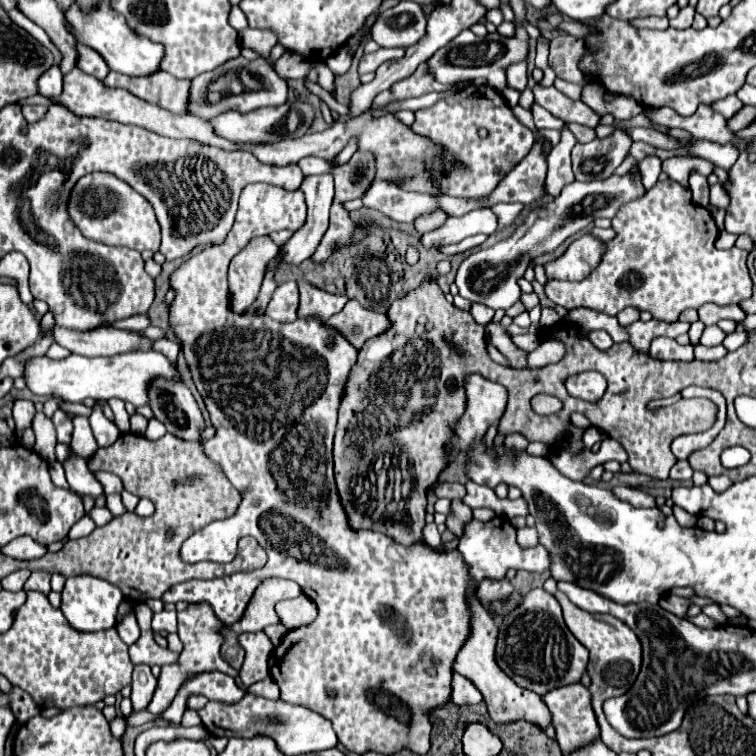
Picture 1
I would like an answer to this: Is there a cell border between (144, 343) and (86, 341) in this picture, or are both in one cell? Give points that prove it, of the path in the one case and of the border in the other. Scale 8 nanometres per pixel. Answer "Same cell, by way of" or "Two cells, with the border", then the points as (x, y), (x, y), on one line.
Same cell, by way of (115, 339)

